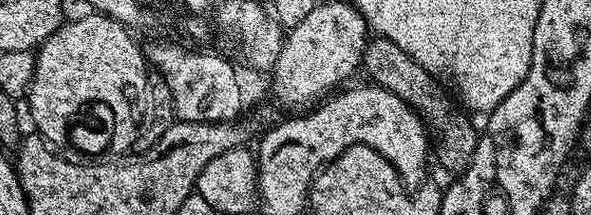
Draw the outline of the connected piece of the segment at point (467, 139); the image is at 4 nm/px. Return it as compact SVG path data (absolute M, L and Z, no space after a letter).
M375 36L368 39L363 51L362 71L367 71L367 76L372 85L387 88L397 98L401 98L423 121L428 133L433 137L433 156L439 159L439 164L451 174L461 174L471 165L471 155L479 145L479 136L475 128L455 109L456 101L450 100L446 92L432 73L425 70L401 46L397 46L389 38Z

